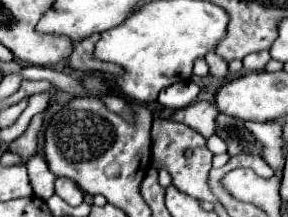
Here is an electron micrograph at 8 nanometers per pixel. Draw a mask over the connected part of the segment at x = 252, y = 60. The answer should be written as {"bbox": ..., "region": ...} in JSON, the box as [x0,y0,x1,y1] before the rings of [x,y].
{"bbox":[242,51,270,71],"region":[[[256,51],[252,55],[246,55],[242,63],[244,63],[246,71],[262,71],[264,65],[268,63],[268,59],[270,59],[268,51]]]}

